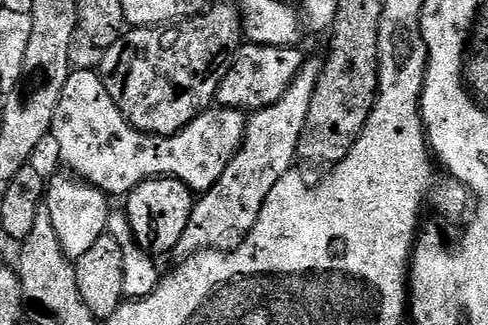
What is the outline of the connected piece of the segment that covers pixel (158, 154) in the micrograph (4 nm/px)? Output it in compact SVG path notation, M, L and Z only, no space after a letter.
M75 70L65 82L65 90L61 90L61 102L57 102L57 114L53 114L50 139L55 140L55 148L67 167L64 169L94 188L100 188L108 197L126 197L138 184L153 180L156 176L180 180L192 193L202 194L219 181L221 174L225 174L225 166L233 162L237 150L243 145L246 129L247 116L240 109L212 106L172 136L154 136L142 132L125 119L121 110L117 110L117 102L109 98L109 90L105 90L98 71Z

